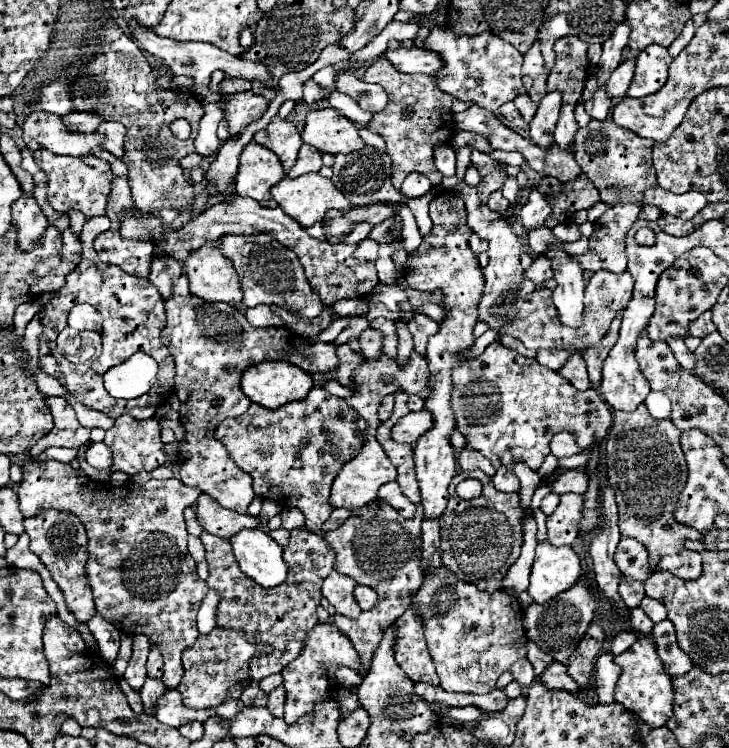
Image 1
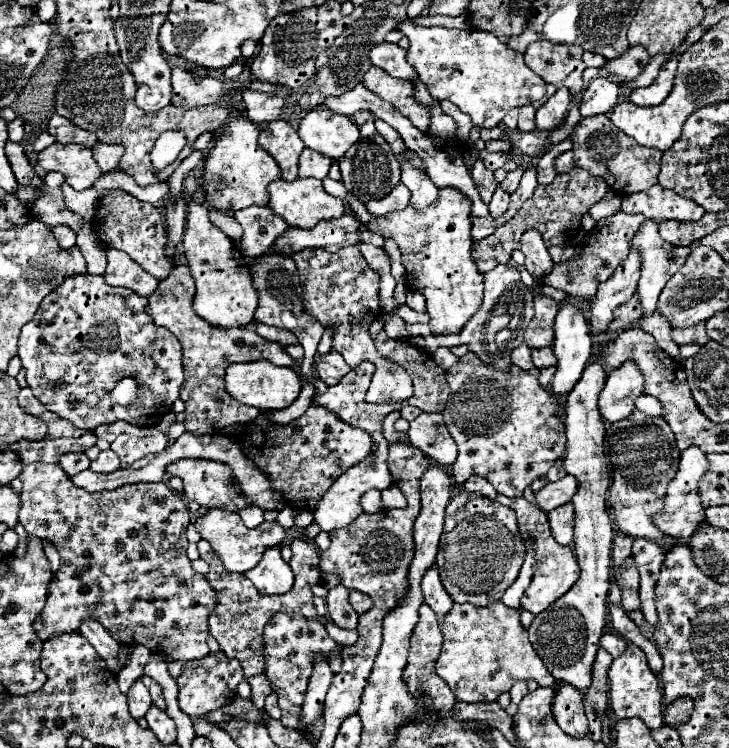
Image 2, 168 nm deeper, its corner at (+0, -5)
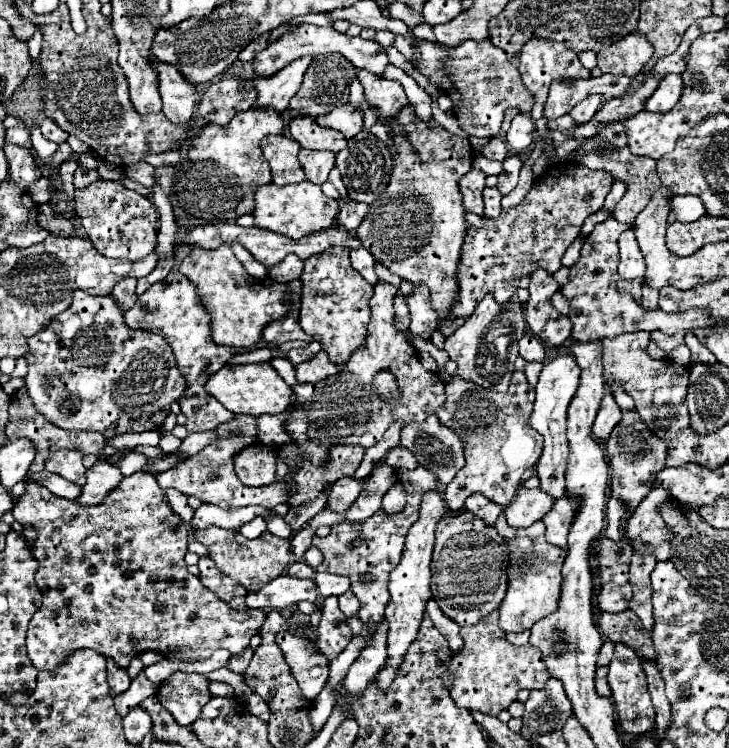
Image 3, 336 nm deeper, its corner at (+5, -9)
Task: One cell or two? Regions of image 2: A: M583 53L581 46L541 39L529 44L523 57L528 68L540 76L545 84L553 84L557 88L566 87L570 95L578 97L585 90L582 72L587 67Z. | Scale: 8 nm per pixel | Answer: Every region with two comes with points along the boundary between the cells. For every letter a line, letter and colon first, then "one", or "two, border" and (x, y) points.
A: one

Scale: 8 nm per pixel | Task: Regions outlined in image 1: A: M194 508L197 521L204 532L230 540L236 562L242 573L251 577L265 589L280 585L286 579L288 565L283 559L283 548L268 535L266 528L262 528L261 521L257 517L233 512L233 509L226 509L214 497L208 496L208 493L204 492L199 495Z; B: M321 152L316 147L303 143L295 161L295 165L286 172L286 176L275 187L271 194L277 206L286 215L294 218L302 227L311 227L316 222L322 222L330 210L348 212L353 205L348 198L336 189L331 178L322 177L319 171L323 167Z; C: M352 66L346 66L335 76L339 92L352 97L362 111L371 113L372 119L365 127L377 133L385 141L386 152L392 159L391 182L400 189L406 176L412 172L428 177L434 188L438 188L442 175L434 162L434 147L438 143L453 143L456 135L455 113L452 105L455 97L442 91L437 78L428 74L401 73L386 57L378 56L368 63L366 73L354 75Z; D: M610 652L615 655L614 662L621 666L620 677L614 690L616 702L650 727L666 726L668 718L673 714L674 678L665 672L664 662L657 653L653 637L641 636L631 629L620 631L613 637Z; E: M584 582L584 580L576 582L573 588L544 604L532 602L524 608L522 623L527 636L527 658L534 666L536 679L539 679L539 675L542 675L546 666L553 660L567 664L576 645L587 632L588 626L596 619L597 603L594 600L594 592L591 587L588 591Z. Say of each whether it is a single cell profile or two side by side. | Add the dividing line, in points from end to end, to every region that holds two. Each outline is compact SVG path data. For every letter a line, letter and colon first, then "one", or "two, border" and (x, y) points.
A: two, border (262, 528), (246, 527), (228, 539)
B: two, border (318, 172), (310, 171), (294, 178), (286, 176)
C: two, border (361, 76), (368, 82), (378, 84), (388, 96), (385, 106), (379, 113), (373, 115)
D: two, border (640, 635), (628, 648), (615, 655)
E: two, border (527, 640), (531, 639), (553, 659)

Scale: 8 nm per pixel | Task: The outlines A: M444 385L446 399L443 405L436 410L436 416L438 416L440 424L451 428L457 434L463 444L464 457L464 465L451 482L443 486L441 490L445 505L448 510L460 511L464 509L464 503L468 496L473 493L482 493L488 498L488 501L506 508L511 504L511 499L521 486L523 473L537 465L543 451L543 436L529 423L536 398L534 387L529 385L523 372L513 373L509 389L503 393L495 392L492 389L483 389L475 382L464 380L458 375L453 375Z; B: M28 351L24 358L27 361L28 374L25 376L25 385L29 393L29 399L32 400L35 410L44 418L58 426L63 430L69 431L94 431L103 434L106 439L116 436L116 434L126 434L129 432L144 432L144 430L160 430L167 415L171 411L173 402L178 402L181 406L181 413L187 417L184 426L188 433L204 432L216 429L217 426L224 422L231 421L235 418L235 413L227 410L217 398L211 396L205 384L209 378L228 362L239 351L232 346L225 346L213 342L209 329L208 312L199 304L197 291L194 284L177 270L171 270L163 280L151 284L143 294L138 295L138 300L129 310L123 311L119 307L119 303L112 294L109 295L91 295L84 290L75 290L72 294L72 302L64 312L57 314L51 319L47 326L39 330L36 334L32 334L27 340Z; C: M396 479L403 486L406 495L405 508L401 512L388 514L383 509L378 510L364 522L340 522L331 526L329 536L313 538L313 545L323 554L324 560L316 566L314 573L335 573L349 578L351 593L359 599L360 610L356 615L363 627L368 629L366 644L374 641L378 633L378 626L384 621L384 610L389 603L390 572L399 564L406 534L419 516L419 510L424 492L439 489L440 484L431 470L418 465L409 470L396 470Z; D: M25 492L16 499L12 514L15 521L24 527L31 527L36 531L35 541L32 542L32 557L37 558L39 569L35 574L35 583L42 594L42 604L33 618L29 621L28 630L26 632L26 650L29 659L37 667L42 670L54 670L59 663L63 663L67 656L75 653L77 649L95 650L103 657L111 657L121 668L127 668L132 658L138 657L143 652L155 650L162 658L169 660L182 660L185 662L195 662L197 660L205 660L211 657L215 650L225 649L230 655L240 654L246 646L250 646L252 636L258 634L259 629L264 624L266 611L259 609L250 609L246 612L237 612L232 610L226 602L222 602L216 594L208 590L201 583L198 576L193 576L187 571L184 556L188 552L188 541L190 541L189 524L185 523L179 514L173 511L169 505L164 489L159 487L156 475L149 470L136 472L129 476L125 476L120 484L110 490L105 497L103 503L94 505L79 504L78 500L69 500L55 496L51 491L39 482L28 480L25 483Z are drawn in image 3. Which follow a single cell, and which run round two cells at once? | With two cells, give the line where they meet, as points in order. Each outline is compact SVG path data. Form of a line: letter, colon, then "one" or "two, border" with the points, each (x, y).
A: one
B: two, border (124, 311), (123, 319), (128, 325), (157, 333), (171, 348), (185, 383), (178, 401)
C: one
D: one

